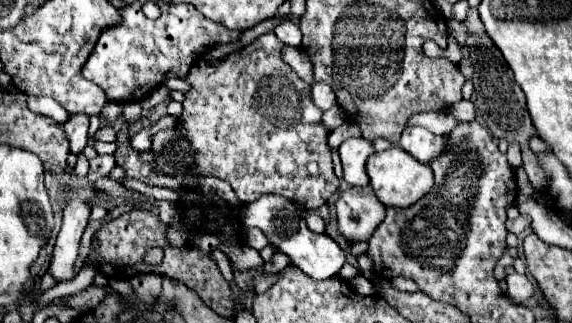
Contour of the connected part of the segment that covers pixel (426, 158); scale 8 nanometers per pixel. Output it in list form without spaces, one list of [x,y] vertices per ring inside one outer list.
[[[406,126],[406,130],[402,132],[402,138],[400,138],[400,146],[410,156],[414,156],[418,162],[430,164],[436,156],[444,154],[444,150],[448,146],[448,138],[436,136],[422,126]]]

